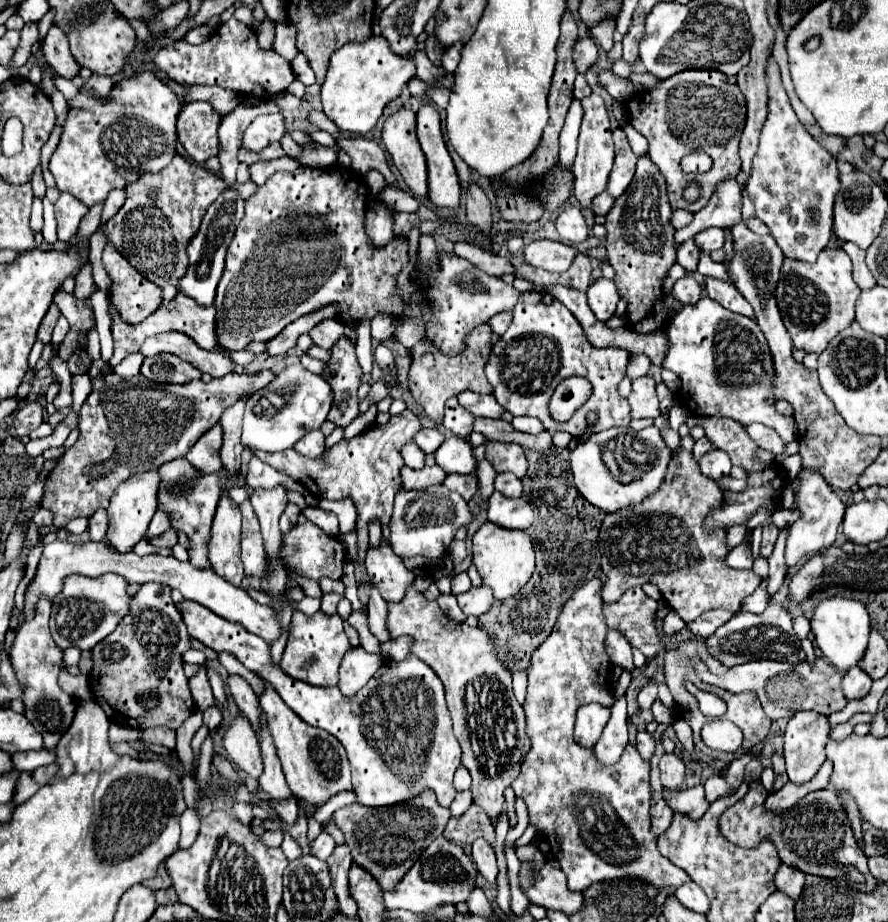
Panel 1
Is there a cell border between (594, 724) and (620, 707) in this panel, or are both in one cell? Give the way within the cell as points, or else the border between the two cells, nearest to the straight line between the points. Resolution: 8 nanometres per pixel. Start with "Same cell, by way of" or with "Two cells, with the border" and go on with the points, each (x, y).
Two cells, with the border (593, 749), (600, 738), (601, 732), (610, 720), (611, 709)

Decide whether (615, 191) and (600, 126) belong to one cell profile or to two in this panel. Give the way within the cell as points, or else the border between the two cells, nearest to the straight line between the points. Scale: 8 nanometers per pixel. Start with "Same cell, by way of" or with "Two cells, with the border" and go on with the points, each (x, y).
Two cells, with the border (605, 192), (608, 177), (611, 173), (615, 157), (615, 143), (613, 142), (612, 137), (613, 128)

